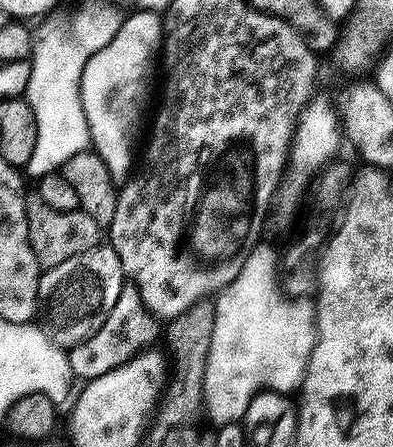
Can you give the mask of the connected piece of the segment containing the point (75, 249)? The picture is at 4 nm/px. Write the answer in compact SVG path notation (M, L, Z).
M22 181L20 187L19 204L21 211L25 213L29 247L37 267L45 268L45 266L57 265L60 267L62 264L69 264L92 254L100 254L106 249L107 230L98 219L84 216L78 218L55 216L55 212L51 212L51 208L47 208L45 191L40 181L38 183Z

